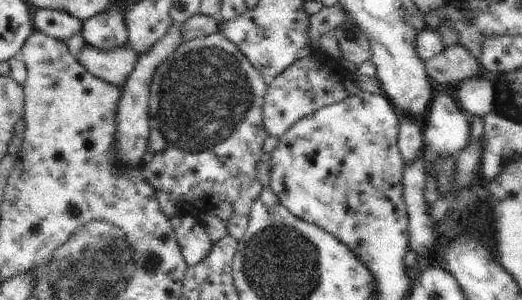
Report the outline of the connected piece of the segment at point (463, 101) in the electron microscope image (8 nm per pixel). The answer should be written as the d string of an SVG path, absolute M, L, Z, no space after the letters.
M486 75L469 78L454 87L454 99L462 110L483 118L493 111L496 99L495 87L491 78Z

